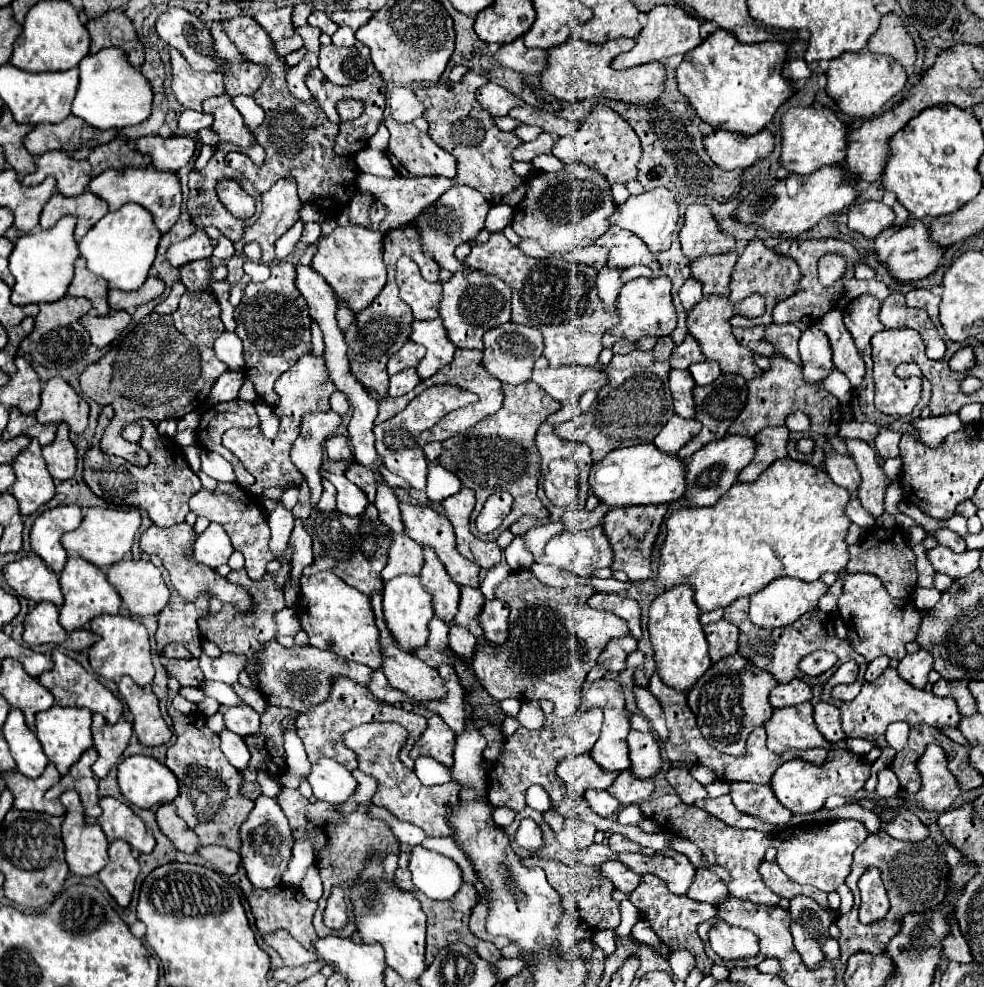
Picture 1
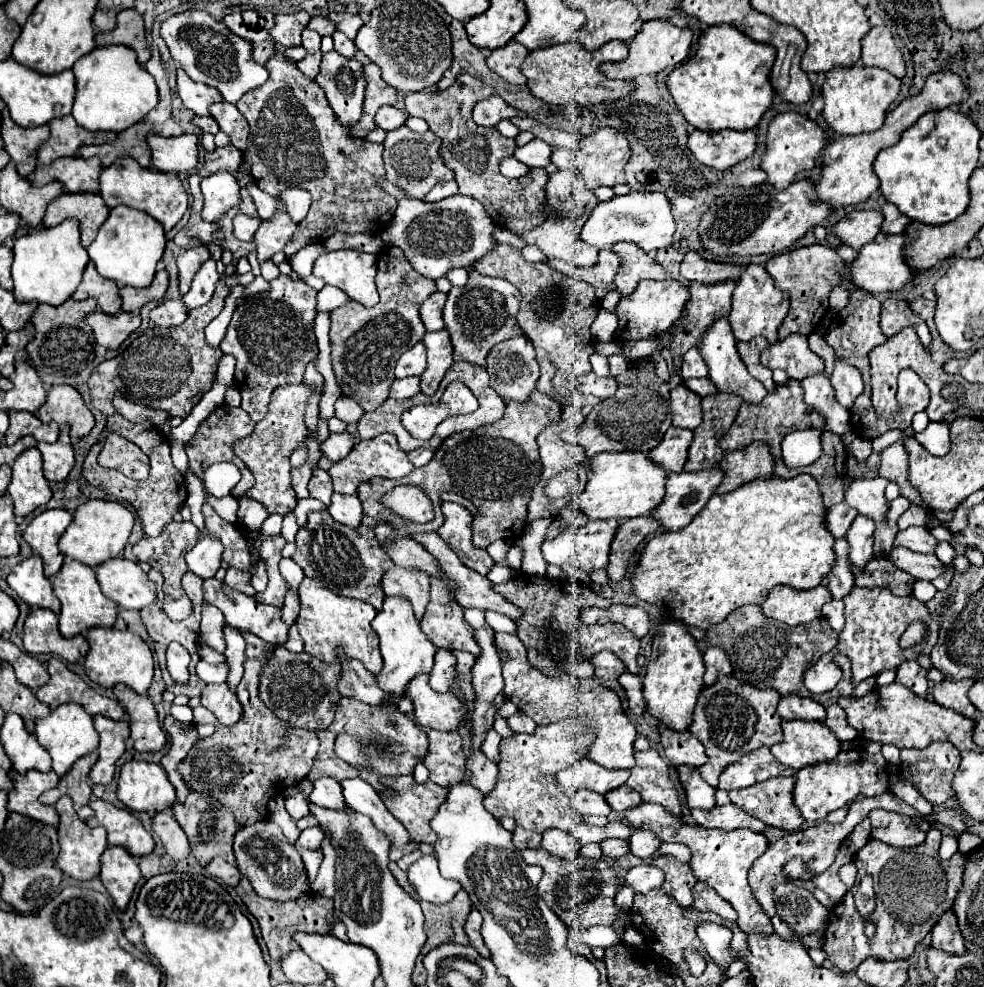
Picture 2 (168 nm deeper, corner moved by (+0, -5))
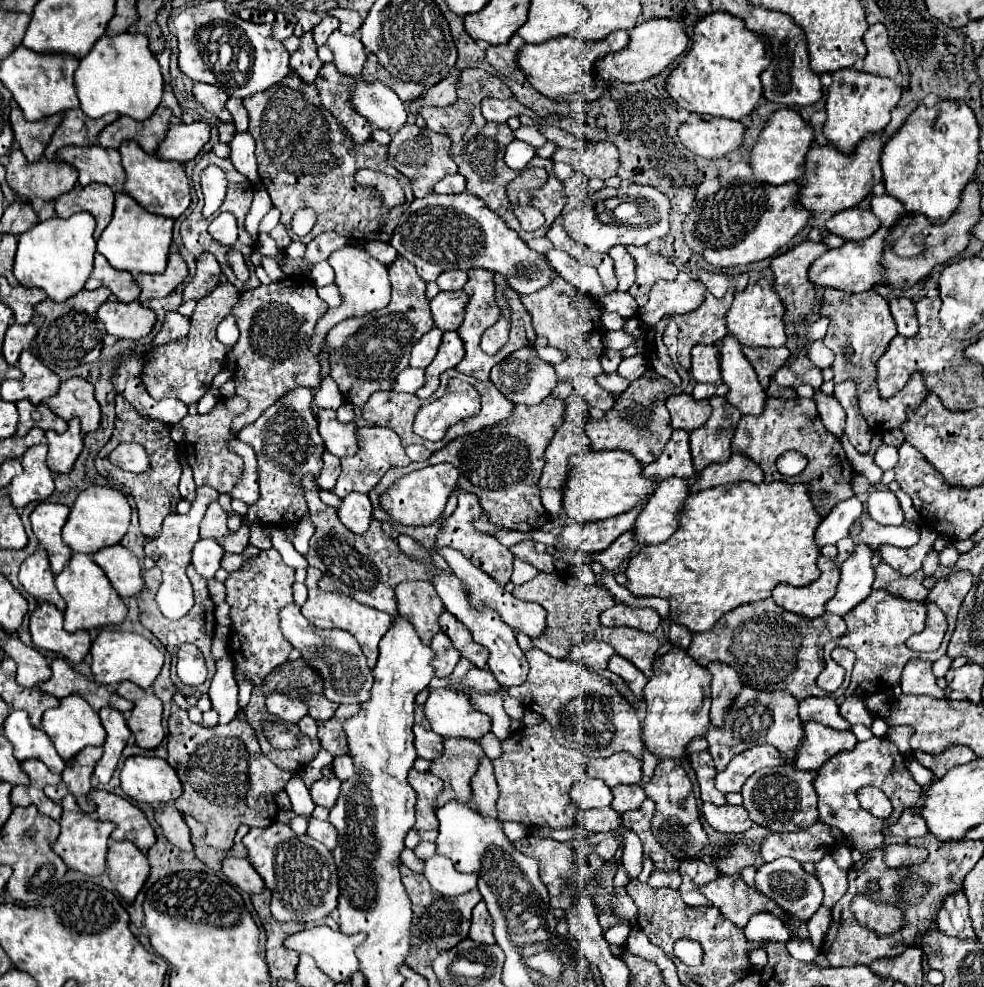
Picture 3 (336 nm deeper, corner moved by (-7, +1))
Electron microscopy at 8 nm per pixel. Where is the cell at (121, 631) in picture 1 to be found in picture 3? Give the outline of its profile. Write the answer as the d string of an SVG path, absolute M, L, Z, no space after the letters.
M100 630L98 636L92 642L92 672L94 680L98 684L114 684L114 682L124 682L130 680L144 690L152 686L156 676L160 674L160 668L164 664L164 654L144 636L132 634L132 632L122 632L122 630Z

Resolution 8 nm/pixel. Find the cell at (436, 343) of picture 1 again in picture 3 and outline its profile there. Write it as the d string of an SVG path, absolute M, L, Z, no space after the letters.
M448 330L444 332L442 336L442 344L440 344L440 350L436 354L436 358L432 360L432 364L426 368L426 386L420 388L416 392L418 398L430 398L438 386L440 386L440 374L448 368L454 368L458 366L458 362L464 358L464 342L462 338L458 336L458 332L454 330Z

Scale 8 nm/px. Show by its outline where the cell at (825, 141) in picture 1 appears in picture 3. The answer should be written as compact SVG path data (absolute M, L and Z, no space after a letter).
M792 108L776 110L768 118L768 122L758 138L758 144L752 148L752 162L750 164L754 168L754 176L758 180L774 184L774 186L786 184L790 180L800 180L806 170L806 166L804 166L806 152L810 150L812 142L814 142L814 130L810 124L806 124L802 120L802 116L796 110L792 110Z

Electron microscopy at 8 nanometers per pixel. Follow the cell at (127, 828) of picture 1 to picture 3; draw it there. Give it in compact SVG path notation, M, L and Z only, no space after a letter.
M92 790L90 798L98 804L98 820L110 820L116 824L116 830L112 832L114 840L130 840L140 850L150 850L154 846L154 830L138 806L104 790Z

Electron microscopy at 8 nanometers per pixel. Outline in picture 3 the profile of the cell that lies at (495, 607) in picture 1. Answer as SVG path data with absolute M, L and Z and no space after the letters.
M536 648L526 650L526 660L530 664L526 682L508 688L508 694L518 698L530 710L542 714L552 724L560 744L578 748L590 758L608 758L616 752L628 752L642 760L644 742L642 726L638 732L636 710L618 694L608 678L572 660L556 660Z

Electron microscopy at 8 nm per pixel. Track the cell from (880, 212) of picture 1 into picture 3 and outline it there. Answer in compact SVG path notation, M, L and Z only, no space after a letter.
M850 208L844 212L834 214L826 222L826 230L842 236L846 240L864 240L872 236L880 228L880 220L872 210L862 210L862 208Z

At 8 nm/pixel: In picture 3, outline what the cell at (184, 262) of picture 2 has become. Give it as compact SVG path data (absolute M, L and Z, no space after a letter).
M202 252L196 258L196 274L184 288L184 300L200 300L208 296L216 288L218 276L220 276L218 260L212 254Z

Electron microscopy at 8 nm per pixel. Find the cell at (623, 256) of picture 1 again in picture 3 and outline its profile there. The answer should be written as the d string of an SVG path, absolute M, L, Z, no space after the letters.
M628 246L630 256L636 260L636 282L628 294L642 308L648 300L648 292L656 280L674 280L678 268L664 256L652 254L646 246Z

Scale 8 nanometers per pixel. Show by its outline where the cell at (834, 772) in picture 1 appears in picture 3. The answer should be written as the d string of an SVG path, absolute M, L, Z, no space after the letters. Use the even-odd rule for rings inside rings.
M870 738L868 742L858 742L858 746L846 754L836 754L816 772L814 788L818 794L818 814L820 820L828 826L840 828L846 836L852 836L854 848L860 852L868 852L872 848L880 848L884 844L882 832L884 826L895 824L902 814L902 810L912 808L922 798L922 788L912 780L904 756L888 738ZM864 786L880 788L892 802L892 814L882 820L870 816L866 810L860 808L856 792Z

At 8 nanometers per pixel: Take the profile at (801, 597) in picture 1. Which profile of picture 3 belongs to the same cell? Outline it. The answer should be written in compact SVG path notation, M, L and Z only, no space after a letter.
M818 558L820 578L808 586L796 588L790 584L778 584L772 592L772 598L778 606L788 612L794 612L804 618L818 618L824 614L826 602L836 594L840 572L834 566L832 558Z

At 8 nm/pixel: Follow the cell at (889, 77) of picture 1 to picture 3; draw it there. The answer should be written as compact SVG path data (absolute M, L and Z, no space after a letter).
M854 68L832 72L832 86L828 88L828 98L826 98L826 114L828 114L824 122L826 138L844 152L854 150L854 146L862 138L878 130L884 130L888 126L890 110L898 104L900 94L902 88L890 78L858 72Z

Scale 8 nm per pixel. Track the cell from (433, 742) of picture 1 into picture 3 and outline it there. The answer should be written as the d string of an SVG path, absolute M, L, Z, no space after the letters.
M446 738L444 752L440 758L432 760L430 772L444 780L444 790L436 800L436 808L450 800L470 802L470 778L478 770L478 760L484 756L482 746L476 740L466 738Z

